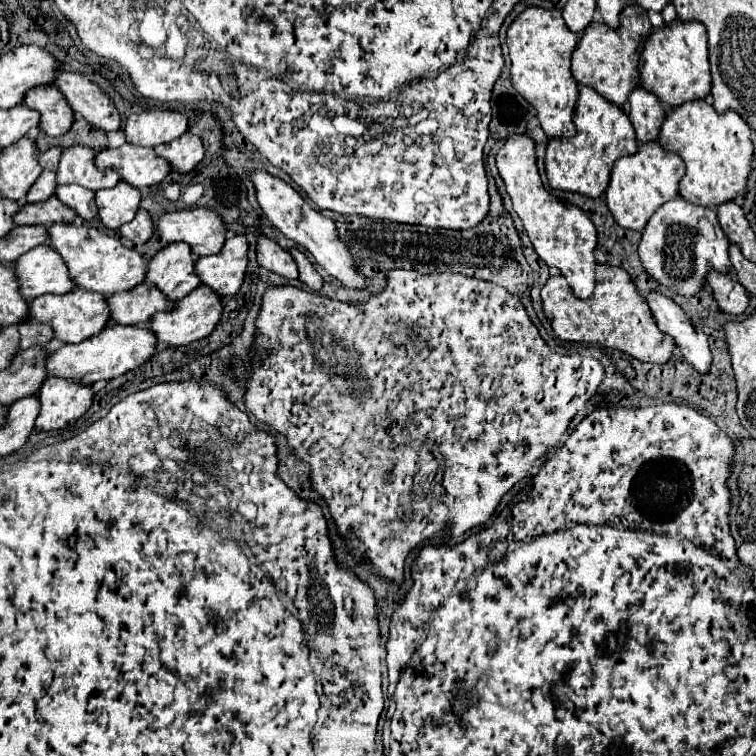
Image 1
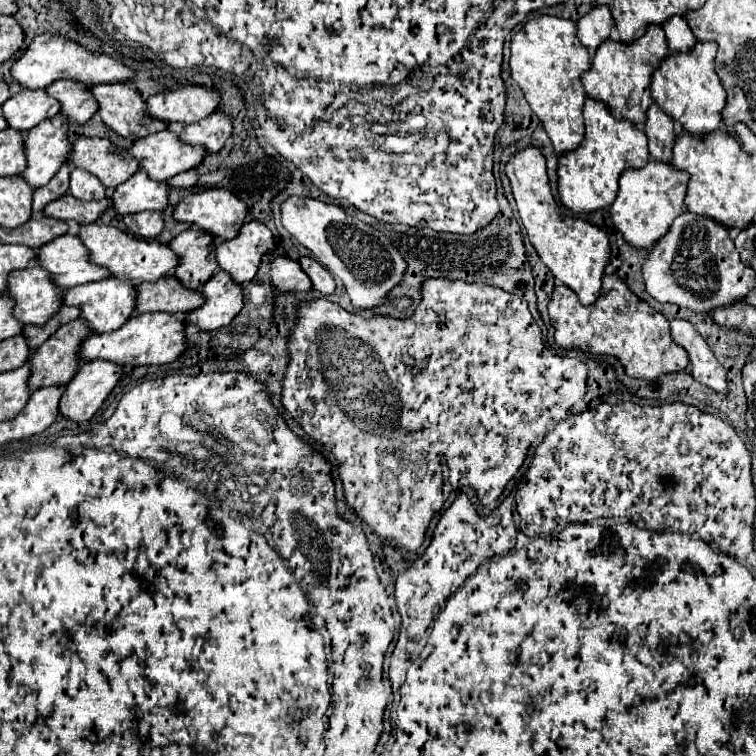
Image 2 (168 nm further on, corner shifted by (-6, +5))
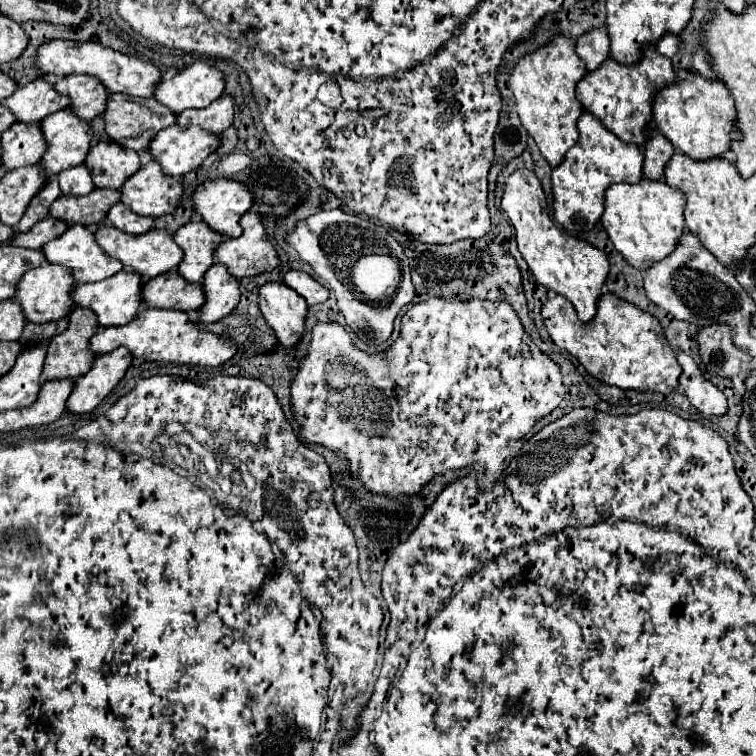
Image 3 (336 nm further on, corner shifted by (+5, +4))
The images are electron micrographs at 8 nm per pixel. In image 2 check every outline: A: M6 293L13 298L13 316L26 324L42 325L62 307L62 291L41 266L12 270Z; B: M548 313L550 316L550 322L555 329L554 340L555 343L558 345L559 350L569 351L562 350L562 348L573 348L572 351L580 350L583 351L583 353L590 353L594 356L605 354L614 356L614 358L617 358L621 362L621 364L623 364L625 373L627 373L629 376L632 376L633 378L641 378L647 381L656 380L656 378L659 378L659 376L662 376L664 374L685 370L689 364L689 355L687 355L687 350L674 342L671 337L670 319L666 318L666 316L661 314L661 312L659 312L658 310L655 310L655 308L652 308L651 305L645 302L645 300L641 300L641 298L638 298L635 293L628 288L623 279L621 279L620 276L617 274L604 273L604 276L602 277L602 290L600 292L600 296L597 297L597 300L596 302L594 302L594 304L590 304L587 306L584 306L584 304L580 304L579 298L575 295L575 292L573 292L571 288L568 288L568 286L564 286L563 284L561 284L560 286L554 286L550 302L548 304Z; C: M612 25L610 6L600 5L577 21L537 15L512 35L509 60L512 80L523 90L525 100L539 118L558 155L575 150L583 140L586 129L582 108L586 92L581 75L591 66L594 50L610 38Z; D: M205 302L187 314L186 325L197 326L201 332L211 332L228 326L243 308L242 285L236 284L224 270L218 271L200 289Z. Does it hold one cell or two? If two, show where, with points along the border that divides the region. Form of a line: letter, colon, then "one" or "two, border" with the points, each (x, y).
A: one
B: one
C: two, border (576, 21), (576, 37), (591, 54)
D: one

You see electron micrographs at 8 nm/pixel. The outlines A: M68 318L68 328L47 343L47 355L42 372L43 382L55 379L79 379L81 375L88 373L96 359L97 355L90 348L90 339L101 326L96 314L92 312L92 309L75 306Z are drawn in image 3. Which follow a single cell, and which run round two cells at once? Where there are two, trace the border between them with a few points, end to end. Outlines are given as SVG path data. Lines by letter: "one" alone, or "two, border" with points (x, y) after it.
A: one

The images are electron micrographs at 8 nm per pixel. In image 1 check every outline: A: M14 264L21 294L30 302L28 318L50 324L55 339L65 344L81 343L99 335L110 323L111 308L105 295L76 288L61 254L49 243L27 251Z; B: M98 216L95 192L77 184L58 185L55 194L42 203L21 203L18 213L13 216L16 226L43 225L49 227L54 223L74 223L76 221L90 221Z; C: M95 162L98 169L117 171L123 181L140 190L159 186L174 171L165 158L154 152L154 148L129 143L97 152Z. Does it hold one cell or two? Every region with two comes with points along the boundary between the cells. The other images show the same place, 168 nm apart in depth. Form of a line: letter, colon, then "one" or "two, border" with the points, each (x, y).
A: two, border (74, 287), (63, 293), (40, 294), (30, 302)
B: two, border (55, 194), (76, 213), (79, 220)
C: one

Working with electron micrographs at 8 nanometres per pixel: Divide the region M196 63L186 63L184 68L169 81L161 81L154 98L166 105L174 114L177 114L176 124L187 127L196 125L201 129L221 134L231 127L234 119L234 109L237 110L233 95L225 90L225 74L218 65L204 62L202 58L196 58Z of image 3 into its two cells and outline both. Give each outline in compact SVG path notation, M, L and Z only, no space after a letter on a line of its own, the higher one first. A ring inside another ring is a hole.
M196 58L196 63L186 63L169 81L161 81L154 98L166 105L174 114L188 109L201 109L225 92L225 74L218 65Z
M225 91L208 107L188 109L177 114L176 124L184 127L196 125L212 133L221 134L235 123L234 109L237 110L233 95Z

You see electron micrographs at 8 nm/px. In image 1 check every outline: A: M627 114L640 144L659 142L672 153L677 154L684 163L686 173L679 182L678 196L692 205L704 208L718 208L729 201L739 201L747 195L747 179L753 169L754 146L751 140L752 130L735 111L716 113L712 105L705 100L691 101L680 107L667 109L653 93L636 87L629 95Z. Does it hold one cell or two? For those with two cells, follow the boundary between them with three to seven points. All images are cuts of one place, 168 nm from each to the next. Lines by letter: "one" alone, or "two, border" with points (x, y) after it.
A: two, border (668, 109), (662, 120), (657, 137), (658, 141)

